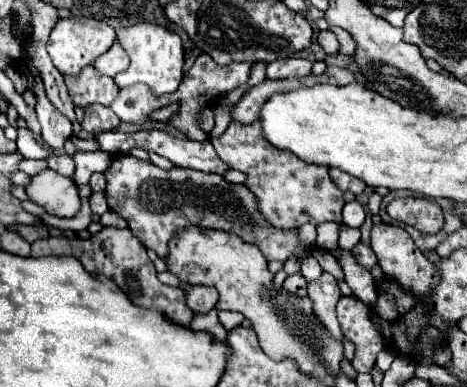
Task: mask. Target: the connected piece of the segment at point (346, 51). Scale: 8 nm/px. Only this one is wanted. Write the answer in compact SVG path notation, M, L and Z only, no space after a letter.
M331 27L330 29L335 33L337 40L339 41L340 44L338 54L344 55L354 54L354 51L356 50L356 43L352 39L351 35L347 31L344 31L339 27Z

